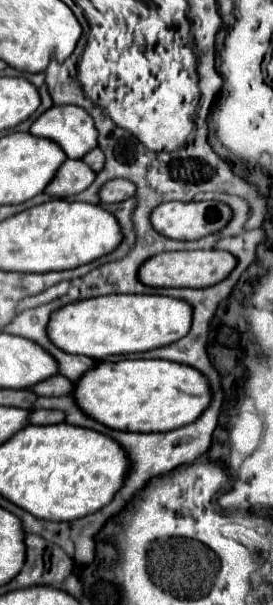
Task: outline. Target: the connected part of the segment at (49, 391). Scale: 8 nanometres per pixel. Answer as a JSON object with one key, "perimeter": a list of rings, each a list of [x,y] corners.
{"perimeter":[[[52,375],[46,381],[32,385],[30,389],[34,389],[34,393],[38,393],[38,397],[56,397],[56,395],[70,395],[72,385],[74,385],[72,381],[68,381],[60,375]]]}

